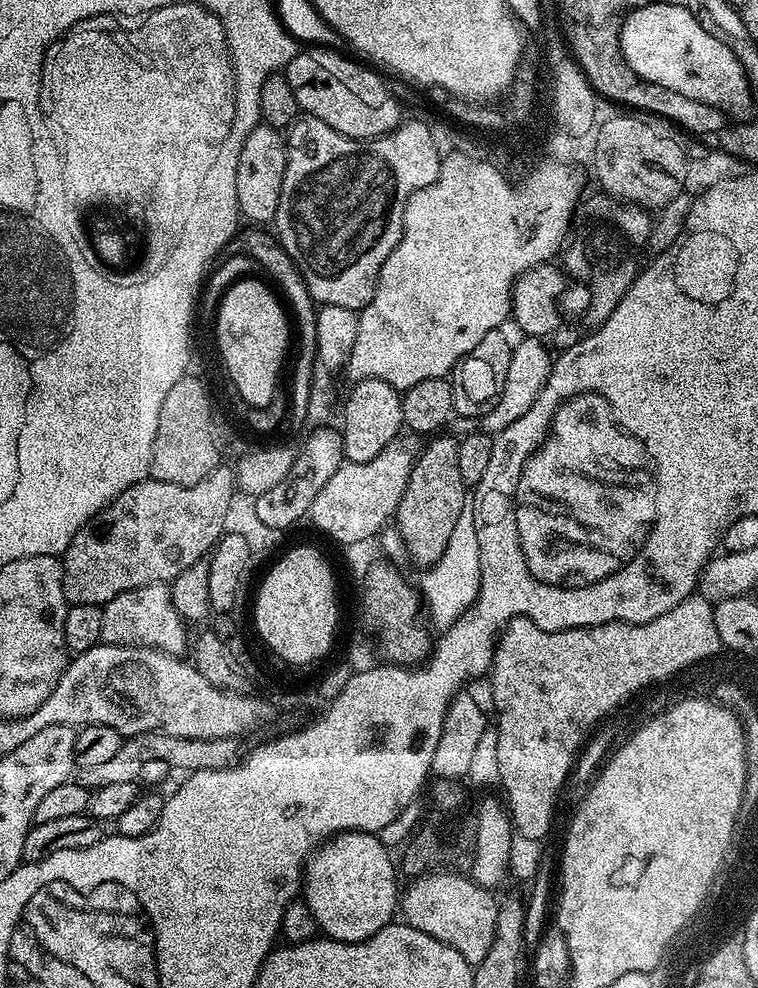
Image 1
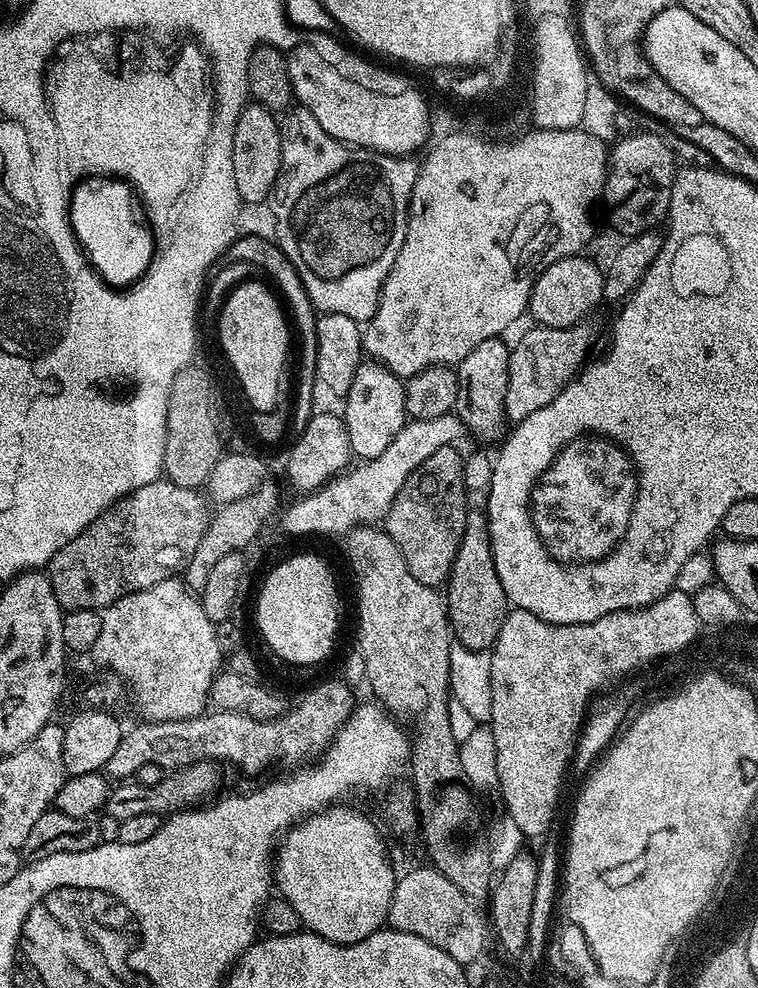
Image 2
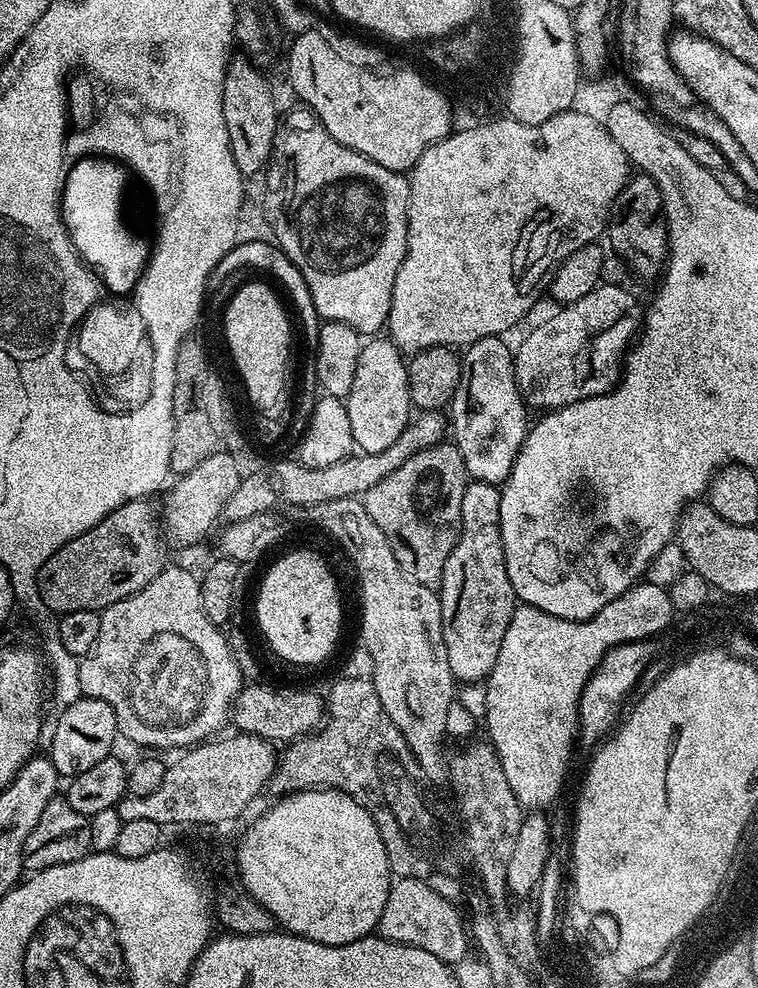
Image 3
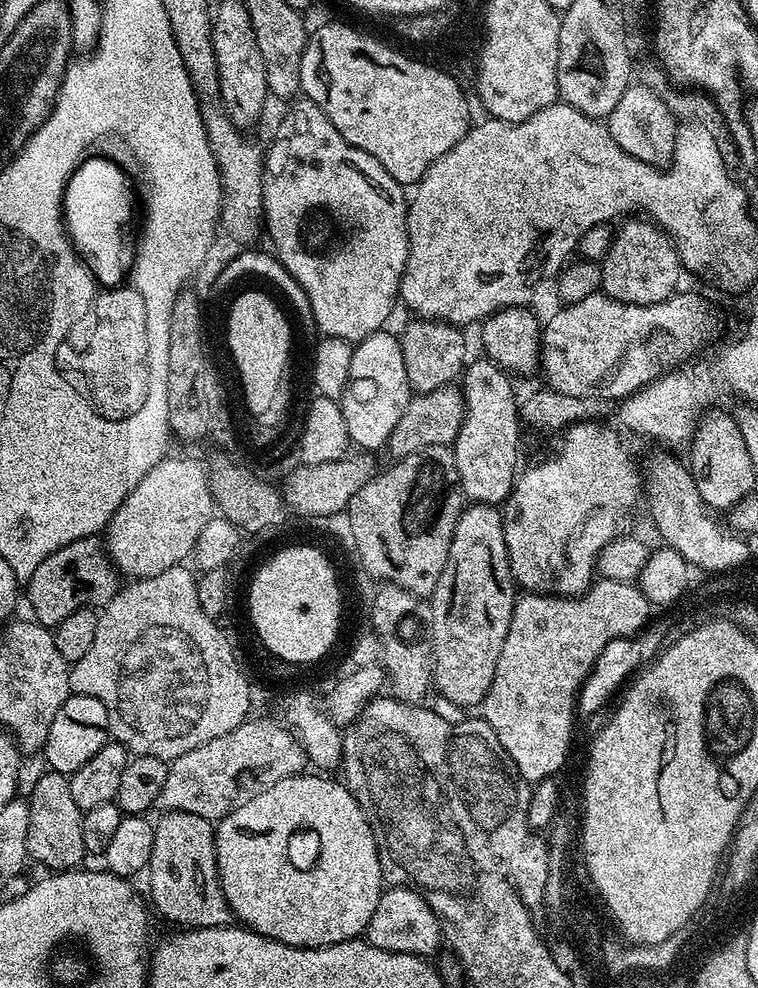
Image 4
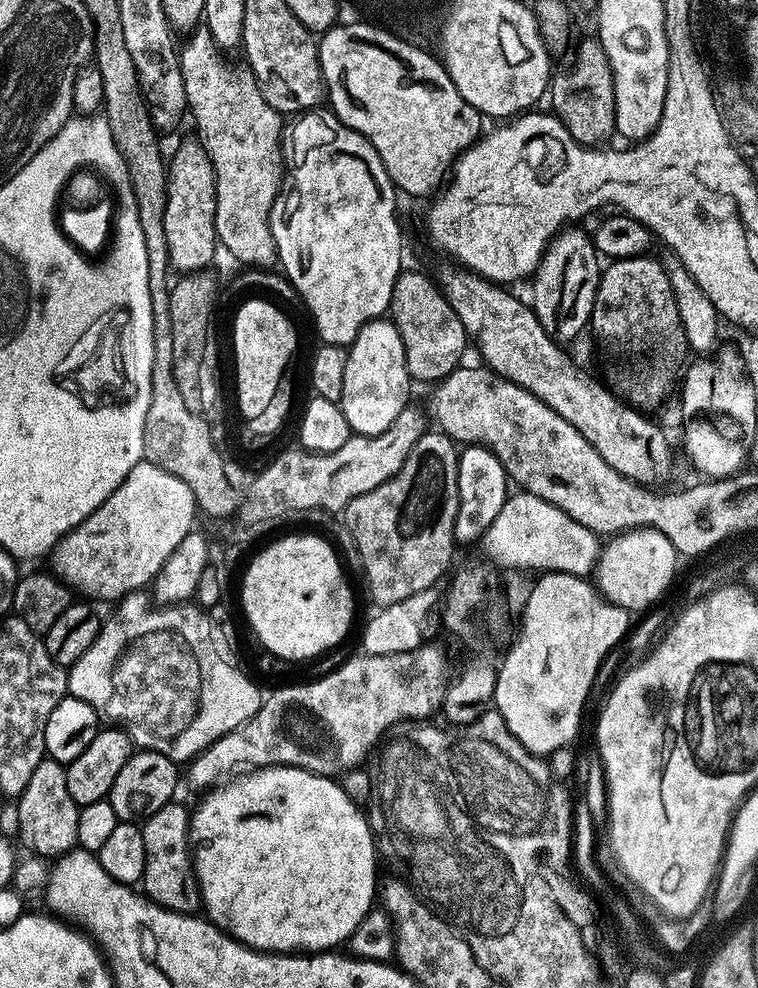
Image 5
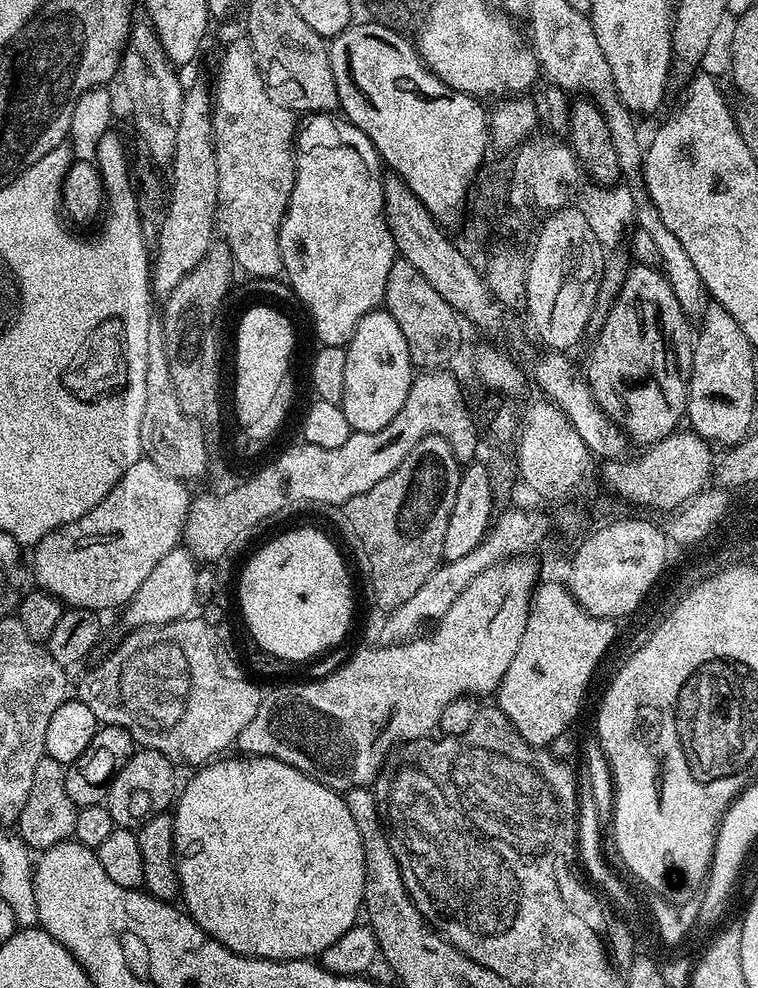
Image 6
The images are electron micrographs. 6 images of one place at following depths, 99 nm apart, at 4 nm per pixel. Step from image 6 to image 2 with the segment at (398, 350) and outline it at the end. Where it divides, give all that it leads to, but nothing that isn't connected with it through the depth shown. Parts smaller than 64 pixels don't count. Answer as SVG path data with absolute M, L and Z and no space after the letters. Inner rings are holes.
M360 363L354 374L354 382L350 382L348 395L343 397L342 400L342 404L344 404L342 415L346 426L346 434L350 434L353 457L359 458L361 461L373 460L378 458L378 454L382 454L382 450L386 450L386 446L390 446L390 442L394 442L394 434L398 434L398 430L402 430L402 426L406 423L406 413L402 403L404 386L405 381L394 375L385 364Z

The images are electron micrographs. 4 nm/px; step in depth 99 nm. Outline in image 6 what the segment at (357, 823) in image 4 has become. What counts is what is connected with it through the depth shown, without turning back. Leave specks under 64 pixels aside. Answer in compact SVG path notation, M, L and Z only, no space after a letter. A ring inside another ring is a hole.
M250 756L247 758L239 758L240 760L224 760L228 758L217 758L201 767L192 776L192 781L188 785L183 785L182 791L179 793L178 799L174 804L174 811L171 813L172 825L174 826L174 850L176 851L176 873L180 879L180 896L184 900L183 907L186 909L192 921L204 931L205 936L213 936L214 939L222 946L226 946L231 952L236 952L239 956L255 956L257 960L302 960L305 958L319 957L334 942L338 942L338 938L342 938L342 934L346 934L346 930L350 930L357 923L358 917L361 915L362 905L364 902L364 858L363 844L359 838L358 827L355 826L350 811L345 804L345 797L341 793L332 791L325 784L319 784L313 780L305 772L300 772L296 768L291 768L289 764L284 764L281 760L273 760L271 756Z

